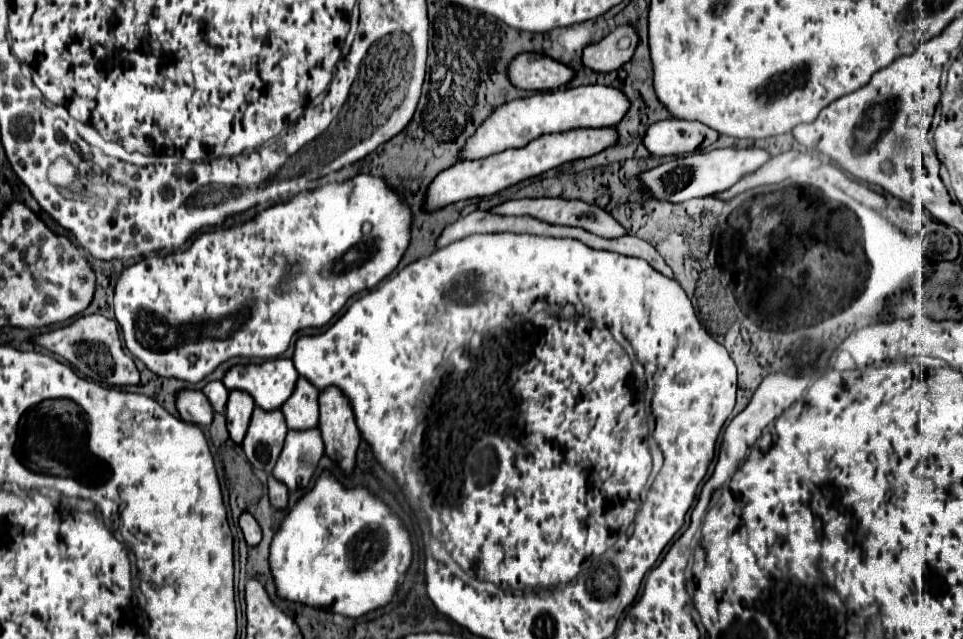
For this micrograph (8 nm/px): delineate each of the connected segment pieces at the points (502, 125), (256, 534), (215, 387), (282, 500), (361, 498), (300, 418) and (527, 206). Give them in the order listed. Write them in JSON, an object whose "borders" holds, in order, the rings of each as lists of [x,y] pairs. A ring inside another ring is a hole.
{"borders":[[[[590,84],[578,88],[558,88],[550,92],[538,92],[530,98],[518,98],[502,108],[496,108],[490,118],[476,130],[460,152],[462,158],[478,160],[508,148],[522,148],[526,142],[552,132],[566,132],[572,128],[604,128],[616,126],[630,110],[628,96],[612,86]]],[[[244,512],[244,514],[240,516],[240,528],[242,528],[242,532],[244,532],[244,538],[246,538],[248,546],[258,546],[258,544],[260,544],[260,540],[262,540],[262,530],[260,530],[258,522],[256,522],[248,512]]],[[[208,382],[202,392],[208,396],[212,408],[214,408],[216,412],[224,414],[226,402],[228,402],[228,390],[226,390],[226,386],[224,386],[222,382]]],[[[274,476],[268,480],[268,490],[270,490],[270,502],[274,508],[284,510],[288,506],[288,490],[282,482],[278,482]]],[[[324,472],[316,480],[316,486],[308,494],[304,494],[286,514],[270,546],[270,570],[276,578],[280,596],[292,602],[326,608],[348,618],[364,616],[366,612],[388,604],[396,592],[398,578],[406,572],[410,562],[410,536],[391,509],[376,496],[372,496],[366,488],[346,490],[328,472]]],[[[298,380],[294,396],[280,408],[290,430],[318,428],[318,390],[306,380]]],[[[526,198],[526,200],[510,200],[504,202],[500,206],[494,208],[494,212],[498,214],[506,214],[506,216],[524,216],[530,214],[538,220],[550,222],[550,224],[562,224],[562,226],[578,226],[584,228],[586,232],[592,232],[600,238],[620,238],[626,236],[626,228],[604,208],[596,206],[596,204],[588,204],[582,200],[564,200],[564,198]]]]}

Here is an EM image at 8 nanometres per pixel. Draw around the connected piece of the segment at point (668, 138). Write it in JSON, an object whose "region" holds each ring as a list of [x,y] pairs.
{"region":[[[662,120],[652,124],[646,132],[646,148],[652,156],[682,156],[694,150],[704,150],[718,140],[718,132],[702,122]]]}

